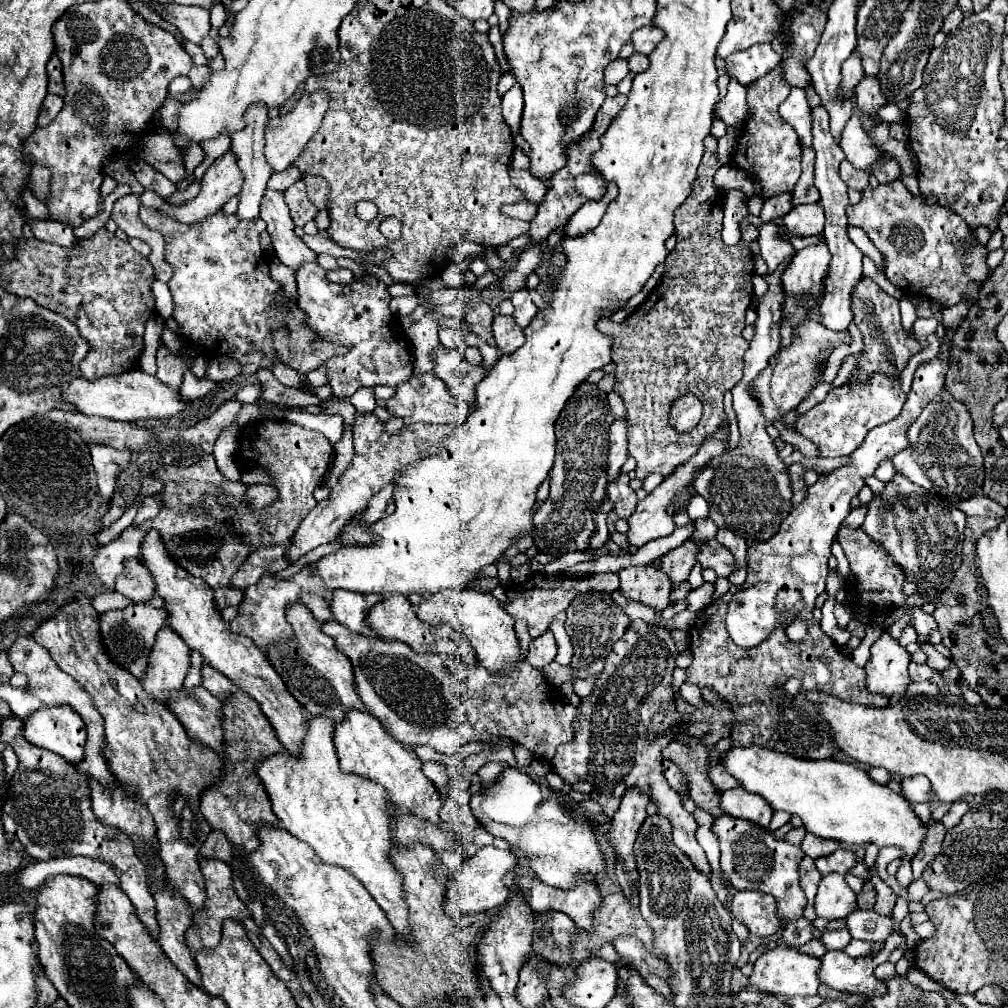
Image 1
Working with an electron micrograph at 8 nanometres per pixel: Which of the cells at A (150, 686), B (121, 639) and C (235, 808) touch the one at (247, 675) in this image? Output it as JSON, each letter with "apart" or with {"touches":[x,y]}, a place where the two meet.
{"A":{"touches":[179,636]},"B":{"touches":[167,615]},"C":{"touches":[265,716]}}

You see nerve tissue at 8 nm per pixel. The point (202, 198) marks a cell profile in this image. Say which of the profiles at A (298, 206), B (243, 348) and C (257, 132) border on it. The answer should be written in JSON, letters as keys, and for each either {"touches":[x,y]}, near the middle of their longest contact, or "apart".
{"A":"apart","B":{"touches":[182,222]},"C":{"touches":[239,170]}}

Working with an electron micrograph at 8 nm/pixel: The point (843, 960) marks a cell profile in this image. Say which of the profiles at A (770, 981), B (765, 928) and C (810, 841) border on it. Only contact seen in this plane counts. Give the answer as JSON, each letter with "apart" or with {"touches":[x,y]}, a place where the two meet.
{"A":{"touches":[818,969]},"B":"apart","C":"apart"}

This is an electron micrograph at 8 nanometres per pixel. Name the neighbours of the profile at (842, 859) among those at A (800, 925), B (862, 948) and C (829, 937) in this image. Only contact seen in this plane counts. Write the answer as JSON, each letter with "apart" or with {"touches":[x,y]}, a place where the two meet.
{"A":"apart","B":"apart","C":"apart"}

